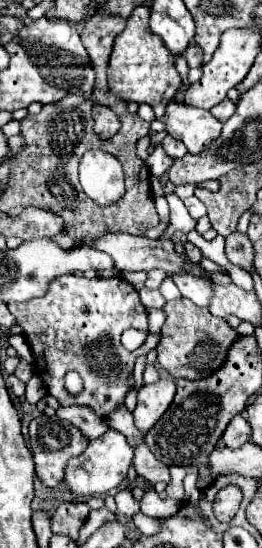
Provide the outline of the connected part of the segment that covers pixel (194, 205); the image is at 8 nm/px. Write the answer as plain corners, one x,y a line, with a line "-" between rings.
195,196
187,198
187,200
185,200
185,206
187,206
187,210
189,210
191,218
195,218
195,220
199,220
201,216
205,216
205,214
207,214
205,204
203,204
203,202
199,202

